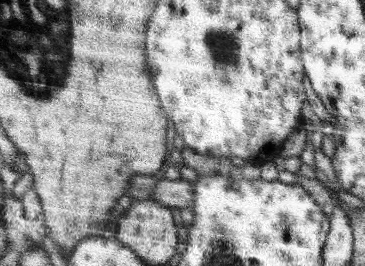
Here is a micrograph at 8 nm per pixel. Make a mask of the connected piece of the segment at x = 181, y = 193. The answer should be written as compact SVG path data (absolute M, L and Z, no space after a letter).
M183 178L176 180L162 179L150 189L150 200L176 209L191 207L193 202L193 184Z

